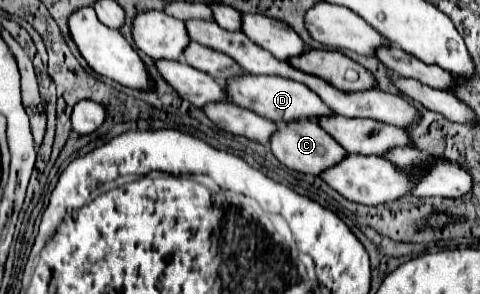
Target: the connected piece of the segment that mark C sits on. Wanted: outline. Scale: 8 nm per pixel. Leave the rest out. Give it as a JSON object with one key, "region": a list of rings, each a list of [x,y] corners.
{"region":[[[292,122],[286,126],[278,126],[278,132],[270,140],[272,154],[290,170],[320,176],[324,170],[336,166],[346,158],[346,150],[330,136],[318,122]]]}

